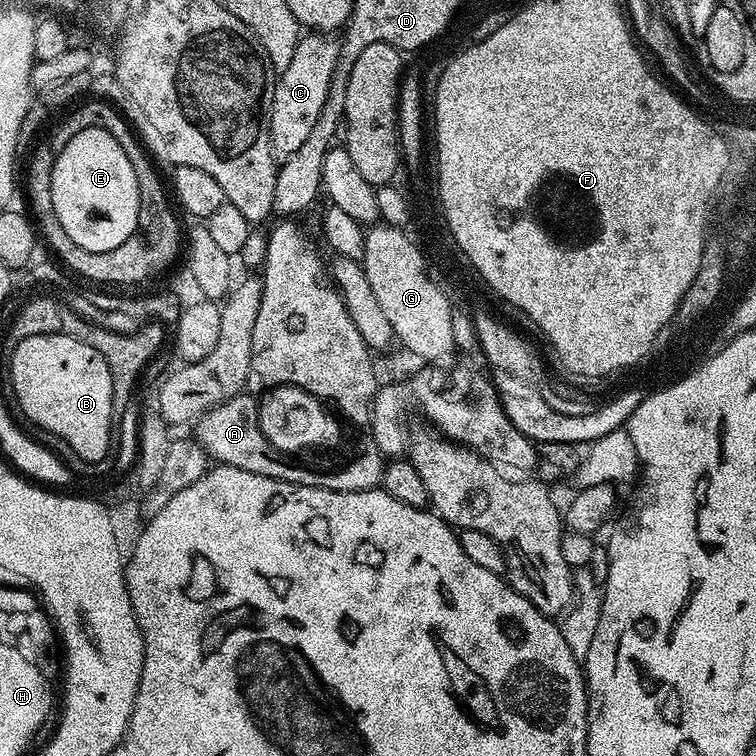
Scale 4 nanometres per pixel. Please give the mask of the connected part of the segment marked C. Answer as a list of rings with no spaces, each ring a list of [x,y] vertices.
[[[328,34],[301,35],[294,58],[290,58],[290,66],[276,77],[270,114],[270,142],[277,161],[283,162],[287,156],[294,154],[294,150],[298,150],[298,146],[302,146],[302,142],[306,142],[310,130],[314,130],[314,122],[318,122],[321,112],[329,107],[332,75],[336,72],[336,63],[342,60],[341,45],[337,41],[335,44],[332,39]]]

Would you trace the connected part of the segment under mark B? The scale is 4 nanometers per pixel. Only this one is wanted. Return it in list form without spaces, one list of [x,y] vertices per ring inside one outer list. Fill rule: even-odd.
[[[42,334],[22,338],[16,348],[11,349],[12,392],[20,412],[32,424],[37,424],[44,432],[57,436],[68,443],[68,448],[88,466],[102,462],[110,446],[112,382],[110,367],[106,358],[93,347],[76,338],[62,334]]]

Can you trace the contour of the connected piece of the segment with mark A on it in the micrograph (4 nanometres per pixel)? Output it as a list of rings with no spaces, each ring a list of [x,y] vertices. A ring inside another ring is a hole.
[[[241,394],[230,398],[224,404],[214,406],[205,416],[195,421],[194,439],[207,450],[213,461],[221,465],[246,470],[250,474],[262,474],[266,478],[278,478],[282,482],[316,487],[312,473],[317,469],[289,460],[282,455],[277,445],[268,441],[266,434],[262,434],[258,422],[257,403],[255,395]]]

